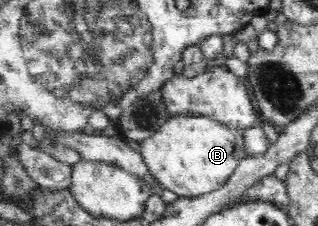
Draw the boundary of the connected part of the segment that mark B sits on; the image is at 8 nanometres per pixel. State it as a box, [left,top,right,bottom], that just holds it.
[141,114,247,197]

